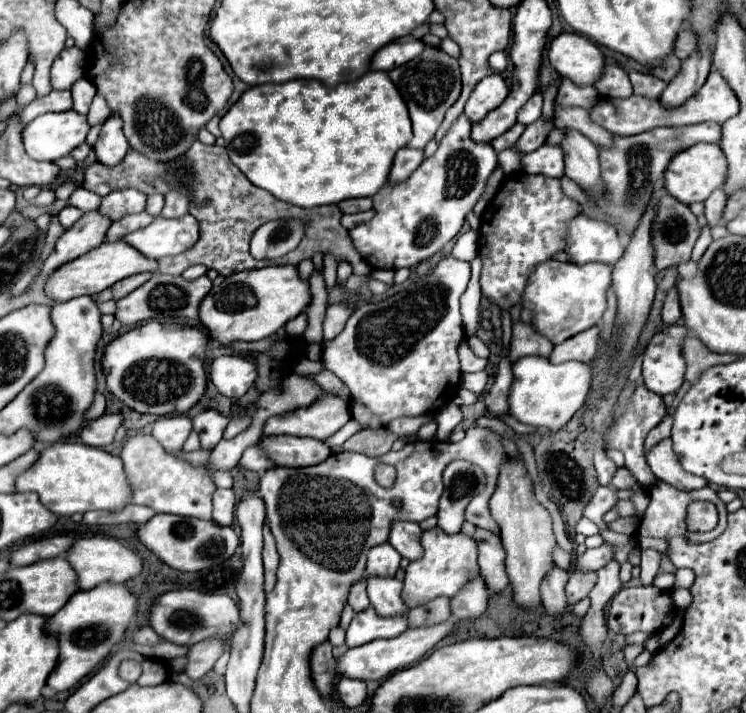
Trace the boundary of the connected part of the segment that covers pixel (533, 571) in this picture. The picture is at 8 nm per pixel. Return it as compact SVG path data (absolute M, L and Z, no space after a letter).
M508 460L502 464L498 488L490 498L490 510L500 526L500 538L506 550L506 572L514 590L514 600L528 610L536 610L540 608L540 582L552 568L552 548L556 538L552 532L552 518L536 500L532 478L522 460Z

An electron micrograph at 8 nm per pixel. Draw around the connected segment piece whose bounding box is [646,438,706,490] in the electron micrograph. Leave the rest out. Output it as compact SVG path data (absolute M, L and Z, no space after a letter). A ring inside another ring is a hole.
M670 438L660 440L654 448L650 448L646 452L646 460L648 460L648 466L652 468L652 472L660 480L666 480L670 486L674 486L678 490L696 490L696 488L706 486L706 480L686 472L678 464L678 458L674 456L672 440Z

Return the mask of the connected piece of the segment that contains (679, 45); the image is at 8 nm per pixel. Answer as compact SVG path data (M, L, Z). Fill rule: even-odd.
M688 30L678 32L676 44L674 44L674 54L676 54L680 60L684 60L684 58L688 58L694 50L696 50L696 36L694 36L692 32L688 32Z

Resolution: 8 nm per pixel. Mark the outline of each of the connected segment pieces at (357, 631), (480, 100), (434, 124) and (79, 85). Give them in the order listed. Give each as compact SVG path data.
M372 608L358 612L346 630L346 646L362 646L378 638L394 638L408 628L406 614L402 616L378 616Z
M492 74L492 76L486 76L486 80L480 80L476 84L476 88L472 90L468 102L466 102L466 108L464 108L464 114L468 116L468 120L472 124L480 122L490 110L498 108L506 96L508 96L508 86L504 82L504 78L500 74Z
M424 46L424 52L420 56L416 56L414 60L410 60L410 62L406 62L406 64L390 70L388 76L392 78L392 82L400 90L400 94L402 94L408 110L410 110L414 136L408 142L408 148L420 148L420 150L424 150L426 144L434 138L436 130L440 128L446 110L460 96L462 82L460 82L460 66L458 66L458 60L452 58L452 56L448 56L440 48Z
M80 78L74 86L72 86L72 98L74 98L74 110L78 114L88 114L88 108L90 108L90 102L96 94L96 88L94 84L90 84L90 80L86 78Z

